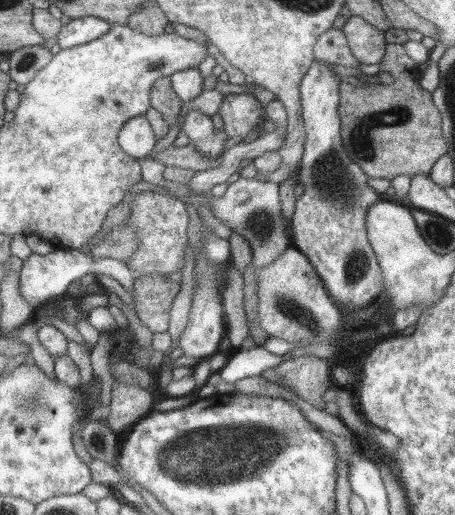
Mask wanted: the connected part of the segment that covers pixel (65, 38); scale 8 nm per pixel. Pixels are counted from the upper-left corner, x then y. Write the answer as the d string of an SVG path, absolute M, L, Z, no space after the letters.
M81 17L71 20L61 27L58 42L61 49L72 49L77 45L84 45L104 35L111 28L111 24L96 17Z

